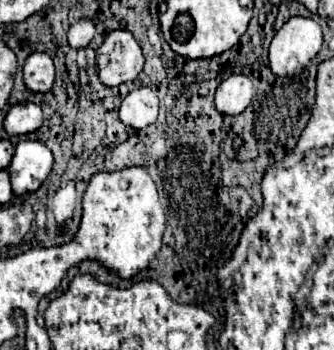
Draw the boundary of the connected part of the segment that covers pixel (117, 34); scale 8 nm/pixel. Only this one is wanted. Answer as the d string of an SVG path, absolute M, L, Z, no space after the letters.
M113 30L97 48L97 74L99 80L113 88L133 82L143 70L145 58L139 42L127 30Z

